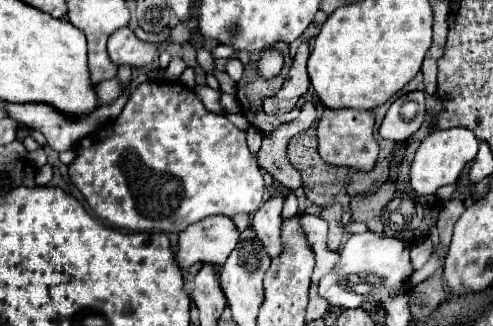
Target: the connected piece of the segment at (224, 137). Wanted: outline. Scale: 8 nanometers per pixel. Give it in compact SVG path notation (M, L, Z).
M140 83L114 121L80 141L68 173L100 219L132 231L180 233L190 223L208 215L250 215L260 209L264 195L264 179L256 157L246 145L246 133L234 127L224 115L208 111L194 89L182 83Z

